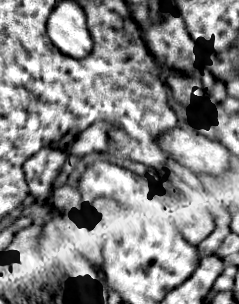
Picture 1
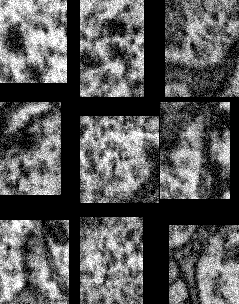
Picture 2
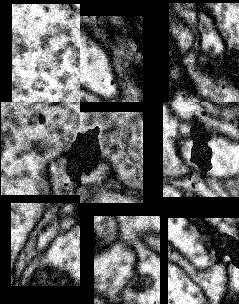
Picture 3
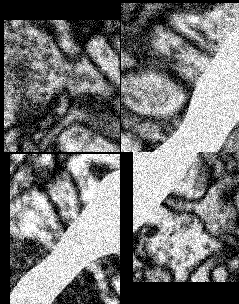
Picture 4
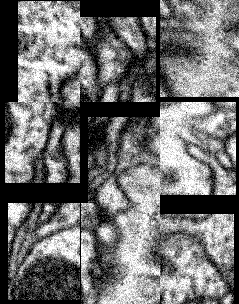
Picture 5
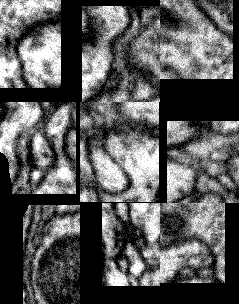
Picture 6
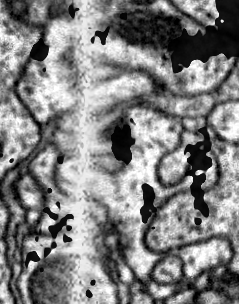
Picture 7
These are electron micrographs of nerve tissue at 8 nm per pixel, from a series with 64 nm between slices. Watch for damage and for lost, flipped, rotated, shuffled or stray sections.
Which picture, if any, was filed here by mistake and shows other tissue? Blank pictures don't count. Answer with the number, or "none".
2

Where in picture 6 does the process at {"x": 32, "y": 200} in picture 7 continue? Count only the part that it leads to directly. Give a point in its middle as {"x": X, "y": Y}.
{"x": 41, "y": 155}

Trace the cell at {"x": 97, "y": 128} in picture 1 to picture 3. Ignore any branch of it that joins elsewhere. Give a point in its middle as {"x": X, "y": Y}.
{"x": 97, "y": 174}

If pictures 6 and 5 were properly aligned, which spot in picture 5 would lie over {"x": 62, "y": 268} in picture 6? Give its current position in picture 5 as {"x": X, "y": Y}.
{"x": 44, "y": 286}

